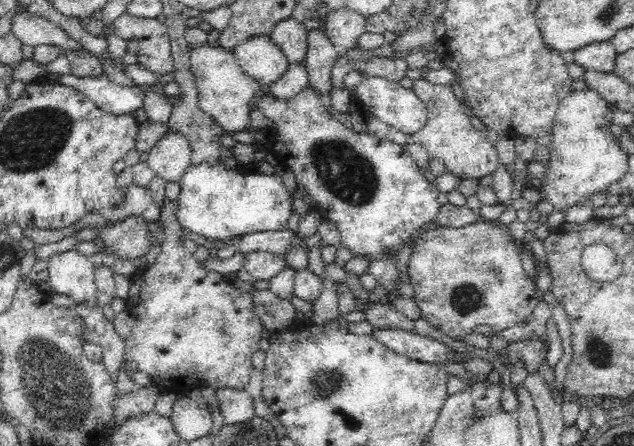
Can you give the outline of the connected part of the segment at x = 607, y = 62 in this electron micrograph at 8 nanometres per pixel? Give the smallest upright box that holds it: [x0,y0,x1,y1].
[569,41,617,73]

